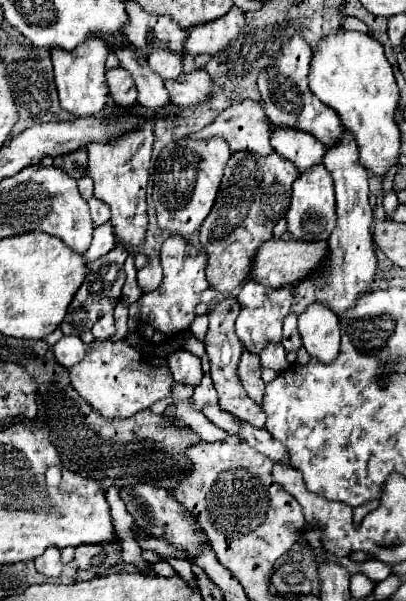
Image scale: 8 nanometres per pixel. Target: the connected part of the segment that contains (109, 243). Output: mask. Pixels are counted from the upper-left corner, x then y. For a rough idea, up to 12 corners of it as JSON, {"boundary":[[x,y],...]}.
{"boundary":[[111,223],[95,227],[85,261],[107,255],[115,247]]}

